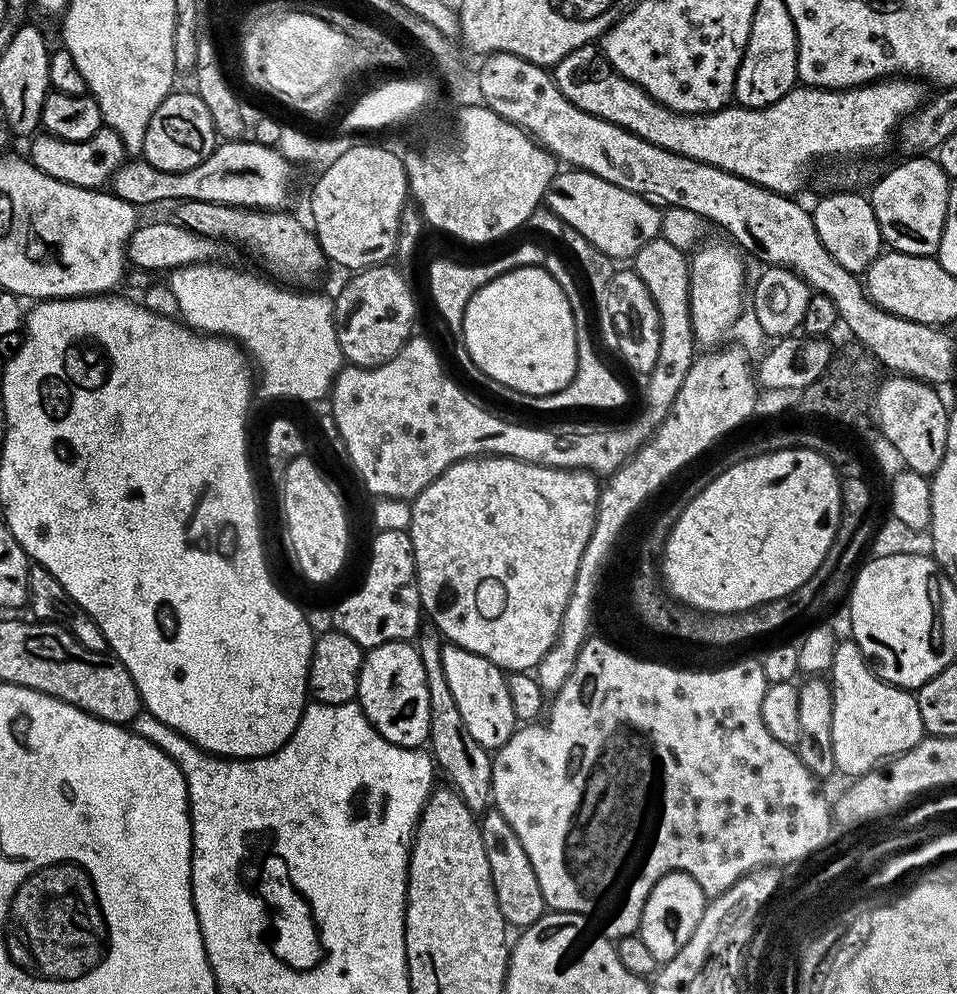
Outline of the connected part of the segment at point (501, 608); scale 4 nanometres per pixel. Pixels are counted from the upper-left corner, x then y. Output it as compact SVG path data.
M471 456L468 460L459 460L457 464L452 464L438 478L434 478L434 482L430 482L430 486L426 486L426 490L422 490L422 494L418 494L415 500L411 501L412 517L410 518L410 526L408 527L407 533L409 538L412 539L412 549L414 550L416 585L418 586L418 594L420 595L420 607L423 615L427 619L429 616L433 620L429 621L431 621L441 637L449 644L456 644L462 650L470 650L474 654L478 654L482 658L494 662L494 666L503 668L505 673L531 673L536 665L542 662L542 658L548 653L550 646L554 646L554 642L558 638L562 614L566 610L566 602L574 590L574 578L578 574L578 562L582 562L582 550L586 550L586 542L590 542L590 534L594 530L596 507L599 505L601 487L601 481L593 473L585 472L579 468L551 468L550 466L542 466L541 464L531 464L525 460L515 460L509 456Z

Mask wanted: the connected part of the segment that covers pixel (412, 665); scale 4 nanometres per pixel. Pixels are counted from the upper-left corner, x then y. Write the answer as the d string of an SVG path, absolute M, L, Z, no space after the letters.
M407 640L386 642L363 653L355 699L366 718L394 746L420 748L430 734L430 690L426 690L426 670L418 658L415 643Z

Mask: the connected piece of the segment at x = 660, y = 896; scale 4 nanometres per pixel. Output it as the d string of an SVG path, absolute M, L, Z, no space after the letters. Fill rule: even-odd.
M685 872L666 874L653 886L644 903L638 935L642 942L646 942L646 947L650 954L654 954L656 961L665 962L674 958L686 946L686 942L690 942L704 914L705 905L706 897L702 886L698 886L698 882L694 882L694 878Z

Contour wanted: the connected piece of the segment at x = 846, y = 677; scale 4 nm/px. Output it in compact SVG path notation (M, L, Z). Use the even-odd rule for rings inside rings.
M851 638L841 639L836 645L834 662L830 673L832 697L834 698L834 762L836 772L845 772L848 778L863 776L877 764L894 756L908 752L918 741L925 739L922 717L918 715L918 702L907 688L888 684L876 675L871 664L865 660L862 650Z

